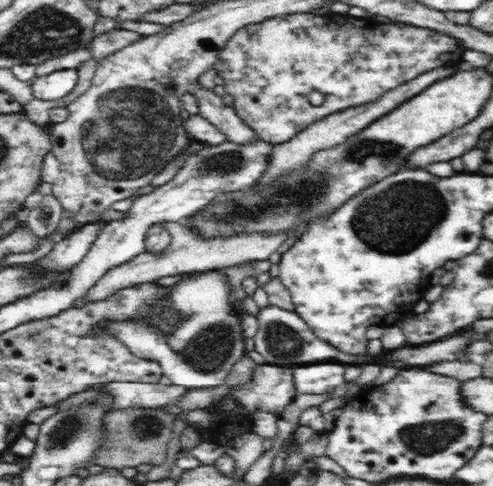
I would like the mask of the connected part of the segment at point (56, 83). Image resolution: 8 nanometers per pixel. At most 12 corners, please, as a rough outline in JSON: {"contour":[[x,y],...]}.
{"contour":[[76,69],[35,78],[37,99],[55,102],[72,92]]}

